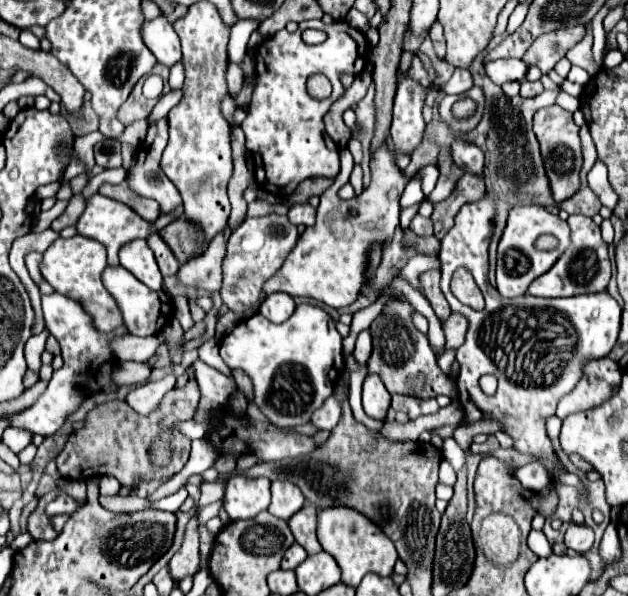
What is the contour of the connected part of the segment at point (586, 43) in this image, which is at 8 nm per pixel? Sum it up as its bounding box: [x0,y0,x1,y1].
[566,29,600,77]

